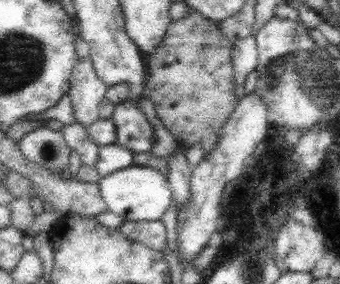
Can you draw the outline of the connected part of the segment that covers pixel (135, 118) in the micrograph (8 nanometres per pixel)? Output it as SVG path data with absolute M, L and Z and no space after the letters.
M125 99L116 105L112 121L117 131L116 145L129 149L132 153L151 152L156 134L134 99Z

